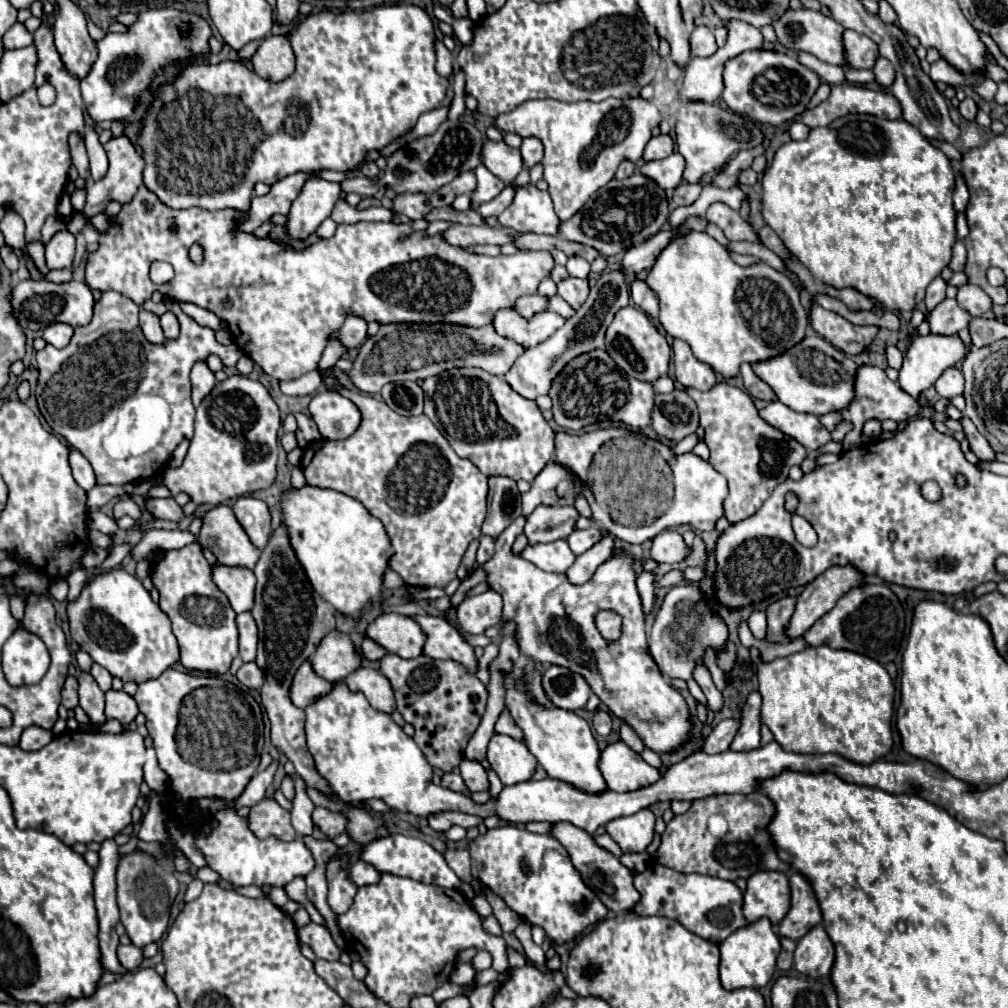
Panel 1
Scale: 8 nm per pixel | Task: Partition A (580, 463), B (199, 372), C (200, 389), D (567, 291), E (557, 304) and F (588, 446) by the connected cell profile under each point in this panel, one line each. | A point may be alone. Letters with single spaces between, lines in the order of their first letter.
A F
B C
D
E

